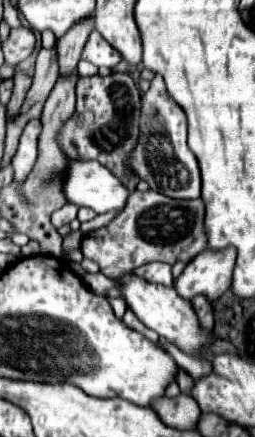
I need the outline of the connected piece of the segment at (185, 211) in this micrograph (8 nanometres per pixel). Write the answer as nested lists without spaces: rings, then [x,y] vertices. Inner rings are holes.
[[[151,189],[145,193],[133,191],[123,213],[119,213],[111,223],[103,225],[101,229],[83,235],[83,241],[81,241],[83,255],[97,261],[101,267],[101,273],[107,275],[109,279],[121,277],[123,273],[133,271],[151,261],[163,261],[169,265],[177,263],[179,259],[191,261],[203,249],[205,249],[205,245],[203,245],[203,201],[201,199],[171,199],[171,197],[167,197],[159,191],[151,191]]]

